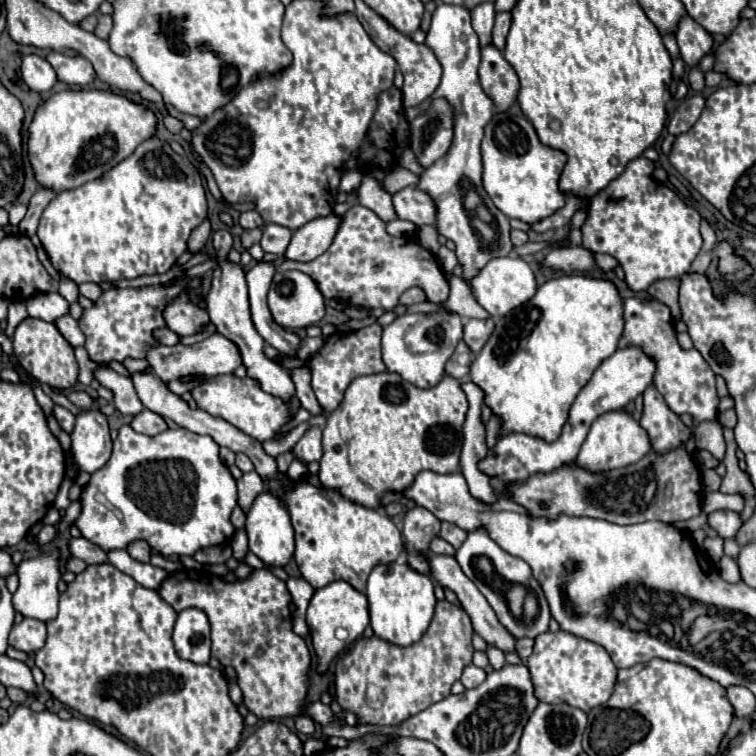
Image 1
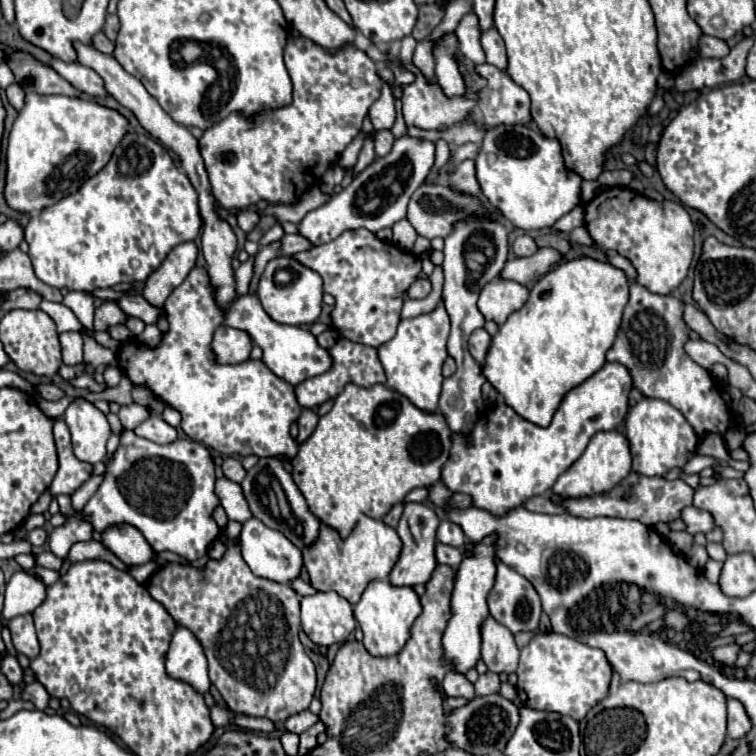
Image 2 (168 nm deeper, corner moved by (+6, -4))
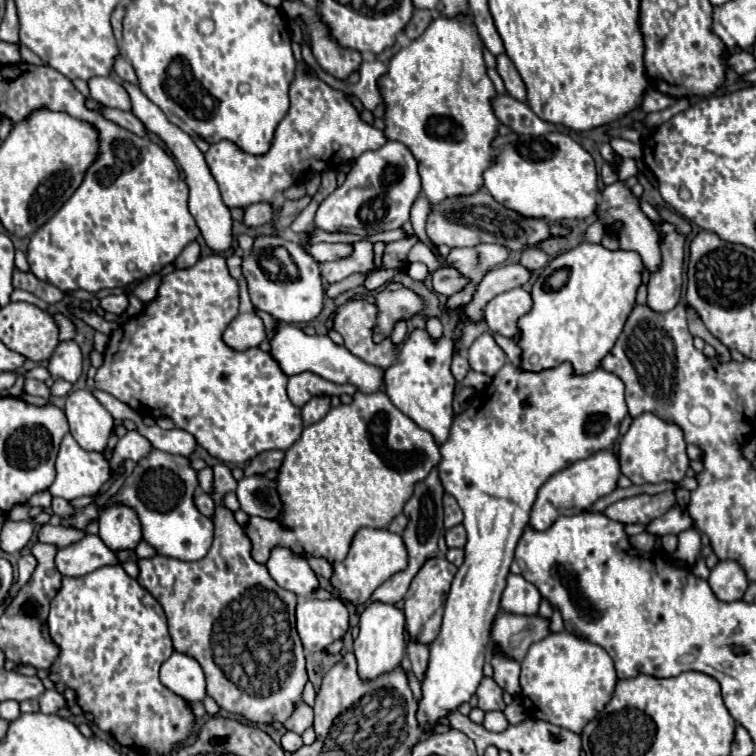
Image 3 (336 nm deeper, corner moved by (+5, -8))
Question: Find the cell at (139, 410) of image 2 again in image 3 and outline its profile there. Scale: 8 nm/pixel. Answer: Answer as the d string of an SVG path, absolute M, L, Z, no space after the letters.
M134 429L134 431L128 431L114 447L114 455L112 455L112 471L118 469L124 461L138 461L142 457L146 457L148 453L152 451L152 445Z

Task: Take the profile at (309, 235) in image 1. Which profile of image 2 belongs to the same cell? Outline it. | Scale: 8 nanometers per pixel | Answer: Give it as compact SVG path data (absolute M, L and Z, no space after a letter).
M395 139L391 153L375 157L361 173L357 173L349 187L329 197L329 201L305 215L299 223L299 233L313 245L323 245L339 237L345 229L369 229L377 233L385 227L393 227L407 215L407 203L417 187L423 185L429 169L435 161L435 145L423 139Z

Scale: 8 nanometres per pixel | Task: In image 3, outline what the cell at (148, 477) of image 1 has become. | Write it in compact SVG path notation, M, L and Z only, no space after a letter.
M152 449L136 463L134 471L124 479L118 493L110 495L104 507L132 507L142 523L144 541L150 543L160 555L180 561L198 561L208 553L214 541L214 523L204 517L194 503L194 491L198 485L198 471L192 469L188 457L168 455Z

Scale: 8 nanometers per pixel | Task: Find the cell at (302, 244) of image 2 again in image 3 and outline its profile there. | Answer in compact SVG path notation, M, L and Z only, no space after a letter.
M314 243L314 245L304 245L304 251L308 255L312 255L318 263L322 263L322 261L342 259L344 255L350 253L350 245L346 245L346 243Z

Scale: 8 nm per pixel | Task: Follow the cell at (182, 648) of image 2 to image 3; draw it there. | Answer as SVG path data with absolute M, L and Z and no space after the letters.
M174 651L170 659L164 661L160 669L160 681L190 703L206 697L206 675L200 663L186 653Z

